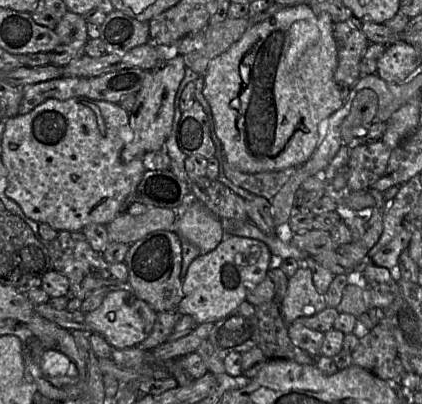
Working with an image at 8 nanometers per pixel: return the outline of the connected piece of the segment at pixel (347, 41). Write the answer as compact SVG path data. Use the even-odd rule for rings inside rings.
M350 21L335 23L333 36L337 47L335 81L339 85L352 88L362 76L359 65L370 43Z

